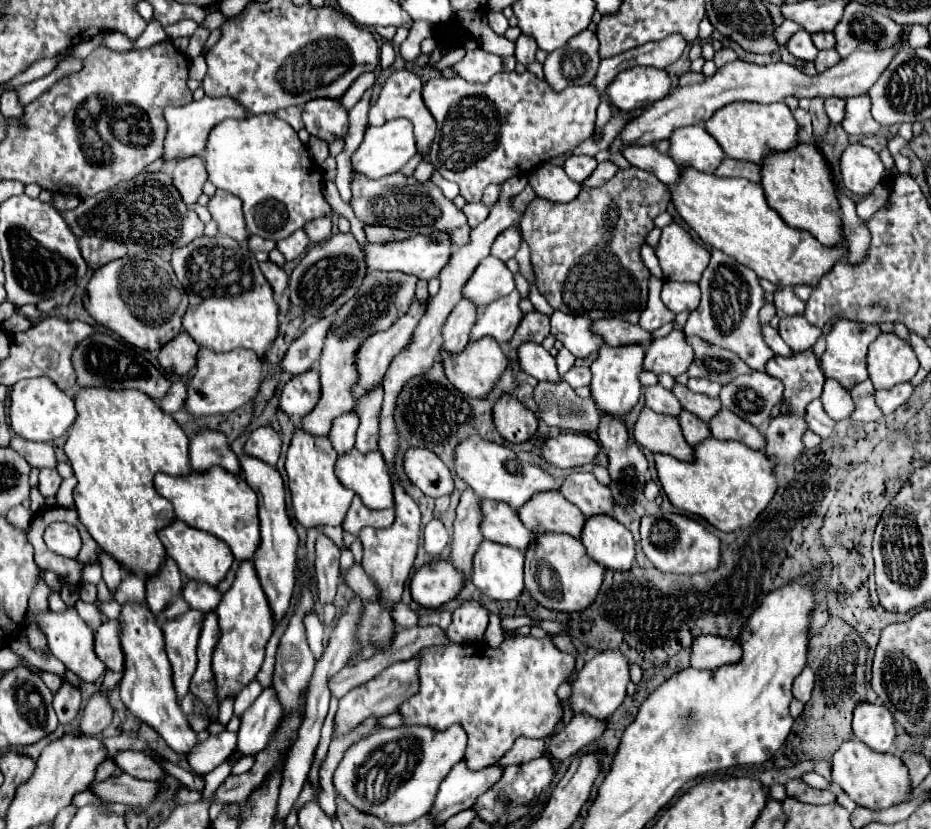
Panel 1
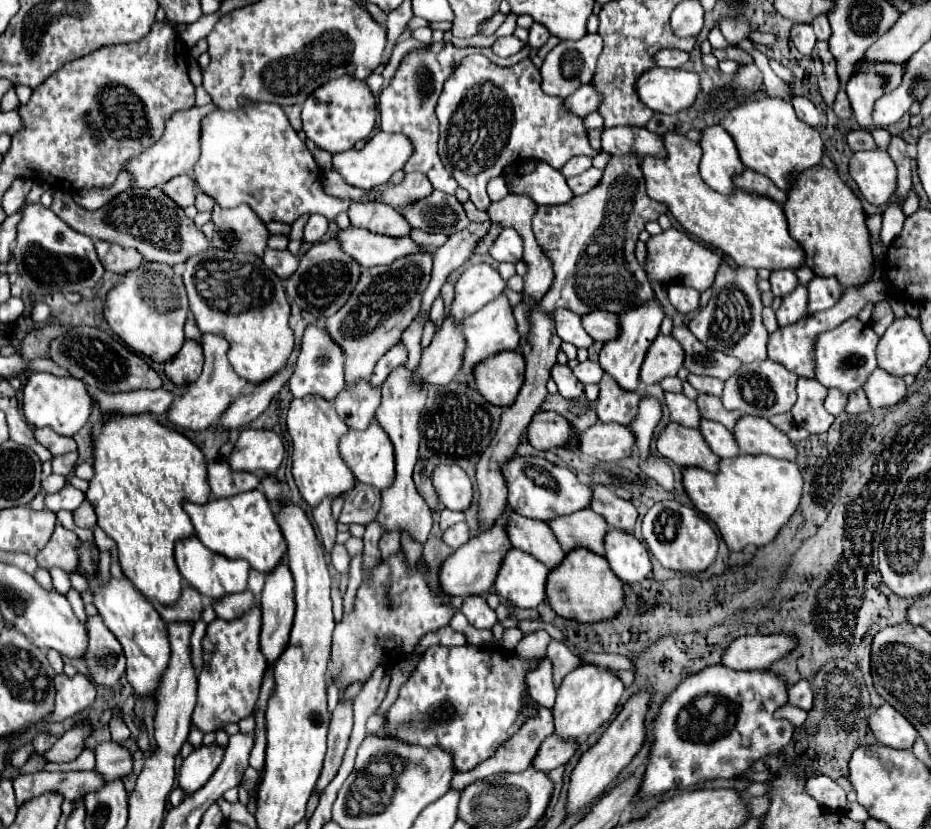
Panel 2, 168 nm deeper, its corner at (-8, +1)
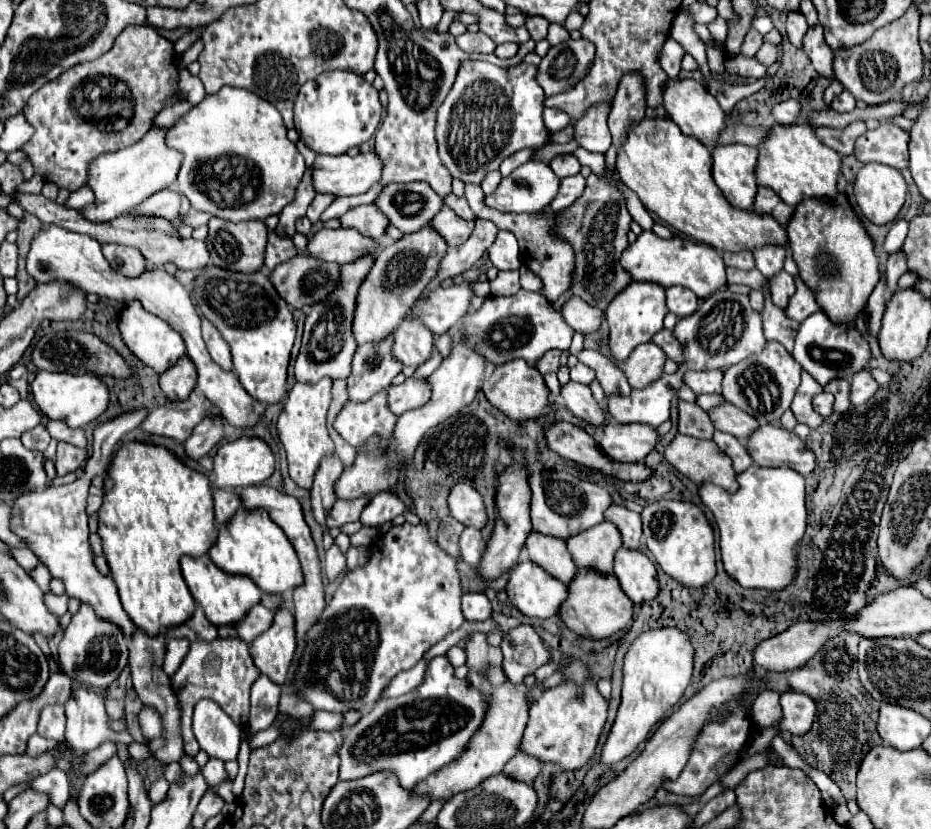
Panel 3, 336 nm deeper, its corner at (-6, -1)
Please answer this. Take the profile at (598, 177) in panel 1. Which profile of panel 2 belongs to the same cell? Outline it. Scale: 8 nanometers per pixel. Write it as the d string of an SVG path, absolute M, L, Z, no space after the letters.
M591 167L591 169L587 169L583 175L569 177L569 179L567 179L567 183L569 183L569 187L571 187L573 195L583 195L583 193L587 193L589 189L593 189L593 187L599 183L601 175L603 175L603 171L599 171L599 169L595 169L595 167Z

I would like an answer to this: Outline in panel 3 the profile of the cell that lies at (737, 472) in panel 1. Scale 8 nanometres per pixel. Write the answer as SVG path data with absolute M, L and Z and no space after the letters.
M751 465L745 473L737 475L739 489L735 493L729 493L717 485L703 483L699 485L699 497L703 505L713 511L717 527L719 527L719 547L721 547L721 559L725 565L725 571L737 579L743 587L757 587L757 589L769 589L777 591L789 585L795 573L795 551L793 547L801 541L805 533L805 481L803 475L797 475L797 471L789 467L757 467Z

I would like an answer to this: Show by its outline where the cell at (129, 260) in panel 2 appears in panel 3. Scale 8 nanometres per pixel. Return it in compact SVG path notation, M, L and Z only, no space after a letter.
M109 243L101 245L101 249L109 265L125 277L137 277L147 269L147 261L137 249L123 247L123 245L109 245Z

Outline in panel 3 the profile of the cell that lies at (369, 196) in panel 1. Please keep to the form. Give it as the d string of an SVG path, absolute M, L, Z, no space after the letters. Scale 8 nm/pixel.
M447 205L441 207L441 211L429 221L429 227L437 231L447 245L461 245L473 231L473 221L465 221L453 213Z

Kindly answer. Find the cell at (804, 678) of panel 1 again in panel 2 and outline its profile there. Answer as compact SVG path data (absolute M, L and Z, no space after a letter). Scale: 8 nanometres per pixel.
M799 681L795 683L793 687L789 687L787 691L787 697L789 697L789 703L799 707L799 709L805 709L809 711L811 705L813 705L813 691L811 691L811 683L807 681Z

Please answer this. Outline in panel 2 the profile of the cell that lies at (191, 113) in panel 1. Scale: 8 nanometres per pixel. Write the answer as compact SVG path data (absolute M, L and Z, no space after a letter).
M205 105L205 107L191 107L187 111L175 113L167 123L165 123L165 133L161 139L147 147L141 155L135 159L129 159L123 165L123 171L129 173L131 177L131 189L151 189L151 187L163 187L169 179L189 173L195 161L199 159L199 137L201 137L201 119L211 113L215 105Z

